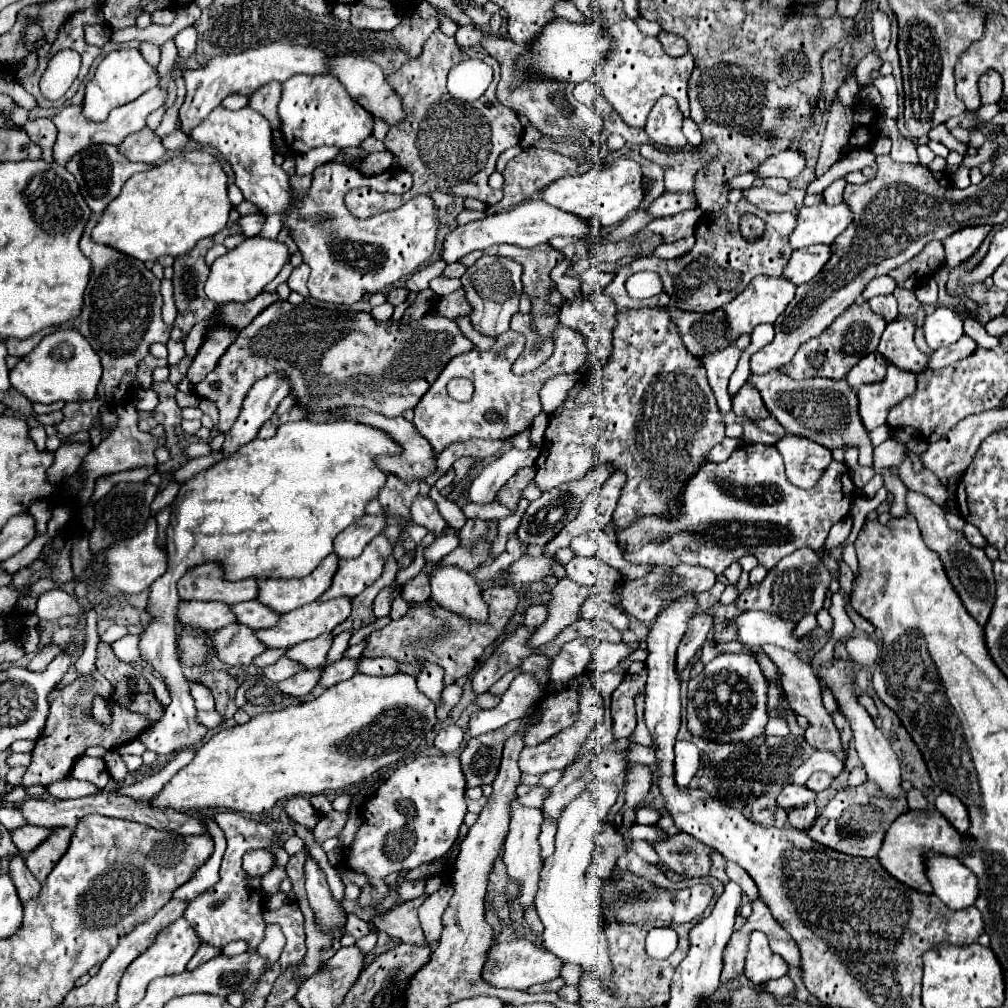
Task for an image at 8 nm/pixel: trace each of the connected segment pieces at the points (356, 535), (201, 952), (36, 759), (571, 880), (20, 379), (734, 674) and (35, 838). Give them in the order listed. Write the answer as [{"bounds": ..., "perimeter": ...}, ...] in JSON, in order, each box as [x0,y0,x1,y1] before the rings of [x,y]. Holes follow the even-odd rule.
[{"bounds":[333,516,385,560],"perimeter":[[[363,516],[361,520],[355,520],[355,524],[339,532],[339,536],[333,540],[333,552],[341,560],[355,558],[377,534],[383,532],[383,528],[385,520],[381,516]]]},{"bounds":[187,944,221,970],"perimeter":[[[201,944],[201,946],[199,946],[199,950],[195,952],[195,956],[189,960],[187,970],[195,970],[195,968],[197,968],[197,966],[201,966],[203,962],[207,962],[207,960],[211,960],[211,958],[215,958],[215,956],[219,956],[219,954],[221,954],[221,950],[219,950],[219,948],[211,946],[211,944]]]},{"bounds":[23,672,153,786],"perimeter":[[[93,672],[91,676],[79,676],[71,686],[63,690],[53,690],[49,704],[51,712],[47,718],[47,726],[37,740],[37,746],[33,750],[33,762],[27,768],[23,776],[23,786],[31,784],[53,784],[57,780],[65,780],[71,774],[71,768],[75,760],[89,748],[89,746],[103,746],[105,750],[117,750],[121,744],[135,740],[141,732],[145,732],[149,726],[153,726],[145,716],[129,714],[118,704],[111,702],[111,684],[99,674]],[[100,695],[107,702],[107,706],[113,717],[113,724],[105,728],[103,724],[97,724],[92,715],[92,702],[95,696]]]},{"bounds":[535,780,619,986],"perimeter":[[[591,780],[585,790],[563,810],[557,822],[555,852],[543,862],[539,892],[535,896],[537,914],[545,926],[543,946],[563,962],[577,962],[583,970],[595,972],[607,986],[611,986],[607,980],[611,976],[607,938],[601,926],[599,908],[593,910],[585,900],[585,872],[591,862],[595,834],[607,822],[607,814],[615,804],[617,794],[619,790],[615,784]]]},{"bounds":[9,328,101,404],"perimeter":[[[67,328],[45,336],[33,348],[33,352],[25,354],[9,370],[9,380],[11,386],[31,402],[51,404],[57,400],[63,402],[93,400],[97,392],[97,384],[101,380],[101,362],[97,352],[87,344],[81,332],[75,328]]]},{"bounds":[687,652,767,740],"perimeter":[[[723,652],[705,664],[697,678],[689,680],[687,726],[695,736],[707,740],[751,740],[763,734],[767,724],[767,680],[757,660],[747,654]],[[737,682],[737,686],[733,686]]]},{"bounds":[11,826,49,852],"perimeter":[[[25,826],[25,828],[15,828],[11,830],[11,842],[17,846],[19,852],[31,852],[33,848],[37,848],[47,836],[49,836],[49,828],[37,828],[37,826]]]}]

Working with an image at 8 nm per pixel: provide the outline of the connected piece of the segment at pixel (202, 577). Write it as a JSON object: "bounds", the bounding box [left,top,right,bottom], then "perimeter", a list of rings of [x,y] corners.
{"bounds":[177,564,255,604],"perimeter":[[[203,564],[199,568],[193,568],[193,572],[187,572],[177,582],[177,590],[179,600],[213,600],[223,604],[237,604],[255,598],[255,584],[255,578],[225,582],[219,564]]]}

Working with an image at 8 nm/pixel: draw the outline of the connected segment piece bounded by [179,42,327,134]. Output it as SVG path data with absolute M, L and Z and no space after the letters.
M267 44L259 48L251 48L239 54L221 54L211 58L207 64L203 64L197 70L184 70L185 102L179 110L179 120L181 120L181 130L185 134L191 134L191 130L209 116L211 110L215 110L221 105L223 98L229 94L245 94L251 96L257 88L271 80L287 80L293 74L327 74L327 54L309 48L309 46L289 46L289 44Z

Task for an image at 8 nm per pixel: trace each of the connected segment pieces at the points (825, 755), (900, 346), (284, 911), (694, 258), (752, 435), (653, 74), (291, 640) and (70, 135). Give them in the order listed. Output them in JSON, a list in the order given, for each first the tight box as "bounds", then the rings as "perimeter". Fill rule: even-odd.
[{"bounds":[793,752,843,784],"perimeter":[[[813,752],[811,758],[799,766],[795,770],[795,776],[793,776],[793,782],[795,784],[805,784],[807,778],[817,772],[817,770],[825,770],[827,774],[831,774],[833,778],[837,778],[841,772],[843,772],[843,764],[839,760],[839,756],[835,756],[833,752]]]},{"bounds":[877,318,929,372],"perimeter":[[[897,318],[891,324],[887,324],[887,328],[883,330],[881,342],[877,346],[877,354],[901,368],[901,370],[909,370],[909,372],[921,372],[923,364],[929,360],[927,354],[923,354],[915,342],[913,342],[913,332],[915,332],[915,324],[907,318]]]},{"bounds":[263,900,307,974],"perimeter":[[[291,900],[277,910],[265,910],[263,920],[265,920],[265,924],[277,924],[283,930],[285,946],[279,956],[281,974],[297,968],[303,962],[305,952],[307,952],[307,948],[305,948],[305,918],[303,918],[299,904]]]},{"bounds":[605,198,795,314],"perimeter":[[[741,198],[737,204],[725,204],[723,208],[711,214],[703,214],[695,230],[693,250],[673,260],[661,260],[655,256],[633,260],[631,264],[617,270],[613,282],[605,288],[605,292],[615,298],[619,308],[629,308],[629,294],[625,290],[625,280],[635,272],[655,270],[663,280],[663,292],[649,298],[645,304],[647,308],[673,306],[683,312],[705,312],[705,314],[715,312],[733,298],[737,298],[755,276],[781,276],[791,256],[791,248],[787,248],[787,232],[791,232],[793,226],[795,226],[795,216],[791,212],[769,214],[755,208],[745,198]],[[743,214],[755,214],[765,222],[765,230],[755,242],[743,240],[740,234],[739,218]],[[709,268],[721,268],[725,272],[709,272]]]},{"bounds":[743,420,779,446],"perimeter":[[[747,420],[743,422],[743,438],[745,444],[765,444],[765,446],[775,446],[779,442],[779,436],[773,436],[769,432],[763,432],[757,428],[755,420]]]},{"bounds":[601,18,693,128],"perimeter":[[[625,18],[607,28],[611,36],[611,50],[601,66],[603,94],[607,94],[607,102],[619,112],[621,120],[627,126],[643,128],[653,104],[661,96],[671,96],[677,100],[683,116],[689,116],[689,98],[687,98],[687,80],[693,70],[693,56],[685,54],[679,58],[671,58],[663,52],[661,44],[653,36],[645,36],[631,18]]]},{"bounds":[255,598,351,648],"perimeter":[[[335,598],[329,602],[311,602],[303,608],[297,608],[295,612],[287,612],[287,616],[281,616],[275,626],[265,630],[255,630],[255,636],[265,648],[291,648],[303,640],[313,640],[325,632],[331,632],[337,624],[347,620],[347,616],[351,614],[349,608],[351,600],[347,598]]]},{"bounds":[53,86,167,164],"perimeter":[[[155,86],[151,90],[147,90],[145,94],[141,94],[137,100],[125,104],[125,106],[119,106],[115,108],[107,122],[91,122],[87,120],[83,114],[81,114],[81,106],[65,106],[61,108],[55,116],[53,116],[53,124],[57,126],[59,134],[57,134],[57,142],[55,142],[55,148],[53,148],[53,158],[59,162],[59,164],[67,164],[67,160],[75,154],[75,152],[81,152],[83,148],[87,148],[87,144],[121,144],[125,136],[133,134],[133,132],[139,132],[143,126],[145,126],[145,118],[157,110],[159,106],[163,106],[167,102],[167,88],[163,86]]]}]

